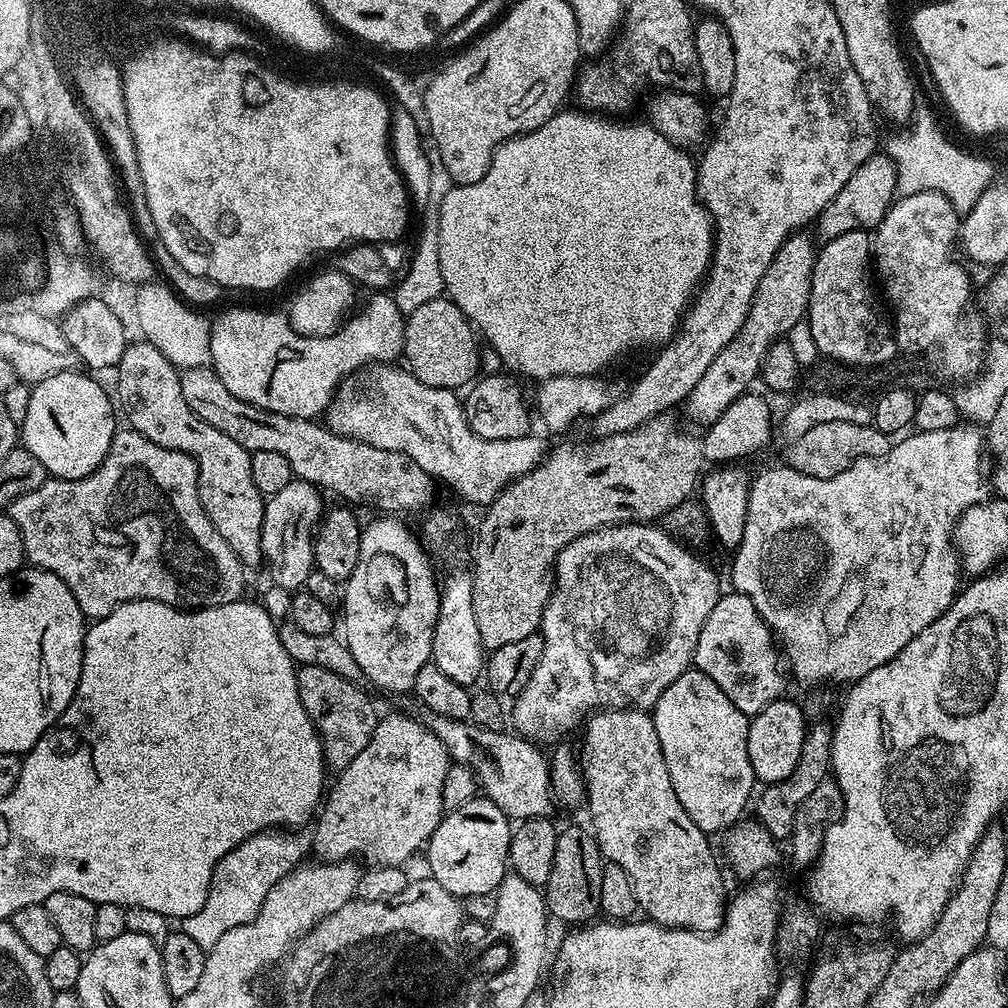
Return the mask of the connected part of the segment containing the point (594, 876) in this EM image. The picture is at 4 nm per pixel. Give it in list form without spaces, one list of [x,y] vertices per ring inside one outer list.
[[[587,827],[584,828],[568,828],[565,832],[563,829],[557,835],[554,866],[550,866],[550,878],[542,888],[551,919],[572,924],[568,926],[587,925],[595,921],[600,912],[602,874],[606,864],[601,857],[595,835]]]

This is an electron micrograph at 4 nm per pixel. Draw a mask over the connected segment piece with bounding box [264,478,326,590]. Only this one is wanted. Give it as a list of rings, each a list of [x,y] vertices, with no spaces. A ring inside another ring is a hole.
[[[295,478],[283,490],[278,490],[278,494],[267,497],[264,516],[268,524],[272,524],[276,548],[280,548],[280,568],[284,571],[284,580],[279,585],[281,589],[288,590],[288,576],[296,576],[300,568],[314,568],[314,537],[326,512],[323,498],[316,485]]]

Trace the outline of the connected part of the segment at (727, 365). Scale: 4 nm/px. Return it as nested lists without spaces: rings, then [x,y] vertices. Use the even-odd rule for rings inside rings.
[[[804,230],[793,232],[776,251],[766,274],[762,274],[762,282],[758,282],[758,290],[746,314],[746,322],[742,322],[738,334],[734,334],[734,338],[730,338],[730,342],[722,346],[718,358],[710,362],[706,374],[698,378],[698,386],[694,386],[694,390],[683,403],[682,408],[688,411],[689,418],[701,426],[717,420],[726,410],[726,406],[730,406],[751,389],[748,387],[751,386],[752,379],[756,380],[761,375],[761,364],[770,345],[787,337],[792,327],[807,317],[818,244],[806,233]]]

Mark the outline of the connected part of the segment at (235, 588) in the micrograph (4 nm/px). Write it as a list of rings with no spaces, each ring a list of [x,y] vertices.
[[[118,430],[110,442],[110,450],[106,458],[91,472],[89,476],[83,476],[71,482],[45,482],[38,486],[30,494],[26,494],[20,500],[16,500],[10,505],[10,515],[18,527],[24,539],[24,555],[30,558],[33,565],[39,566],[43,571],[55,572],[66,586],[71,588],[74,594],[74,602],[82,610],[82,614],[89,621],[95,622],[101,616],[110,614],[120,604],[125,604],[131,600],[157,600],[163,604],[170,604],[174,608],[181,610],[199,610],[202,608],[213,608],[223,604],[233,604],[235,600],[241,599],[244,588],[245,565],[241,564],[234,550],[226,546],[226,538],[214,530],[214,522],[206,514],[206,510],[200,501],[200,485],[197,484],[199,467],[189,453],[180,452],[177,448],[163,448],[150,438],[146,438],[141,432],[131,430]]]

